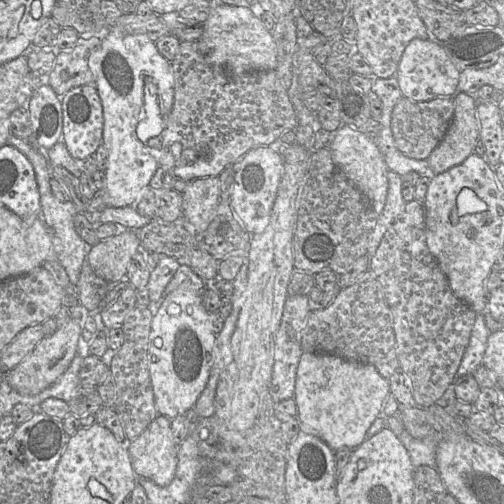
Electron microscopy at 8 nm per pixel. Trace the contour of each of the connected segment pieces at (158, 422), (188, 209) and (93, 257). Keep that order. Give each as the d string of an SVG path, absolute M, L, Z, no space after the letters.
M158 415L140 436L128 442L128 452L136 476L149 479L161 487L168 486L176 474L178 447L173 439L171 420Z
M218 177L190 181L182 193L182 218L192 233L203 232L216 214L219 204Z
M120 227L120 232L89 248L87 264L98 278L116 283L125 279L129 263L139 249L135 231Z

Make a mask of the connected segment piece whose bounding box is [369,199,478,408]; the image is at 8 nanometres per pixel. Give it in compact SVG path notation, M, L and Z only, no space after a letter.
M415 199L407 202L404 211L385 232L369 268L381 285L385 300L393 315L396 353L400 369L410 380L415 405L427 408L436 403L456 379L456 372L469 343L478 313L451 291L447 279L429 251L425 235L425 210Z

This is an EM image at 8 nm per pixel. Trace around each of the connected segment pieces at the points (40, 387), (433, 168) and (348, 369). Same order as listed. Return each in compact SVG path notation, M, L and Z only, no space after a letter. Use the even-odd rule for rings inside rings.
M79 302L78 308L68 308L68 314L70 319L64 327L57 329L53 335L44 337L24 360L6 373L8 383L19 393L25 395L41 393L66 371L77 354L78 341L89 312Z
M457 92L455 112L450 127L427 159L430 173L445 172L461 164L474 153L478 137L480 137L477 104L473 95Z
M303 352L293 399L301 431L320 437L336 452L342 448L355 449L365 441L366 433L381 415L389 393L389 381L371 364L334 354Z

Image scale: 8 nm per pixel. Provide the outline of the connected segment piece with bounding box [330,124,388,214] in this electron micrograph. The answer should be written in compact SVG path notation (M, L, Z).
M343 124L332 136L330 149L332 159L338 168L362 192L374 212L380 214L387 197L388 167L375 143L375 139L350 125Z

